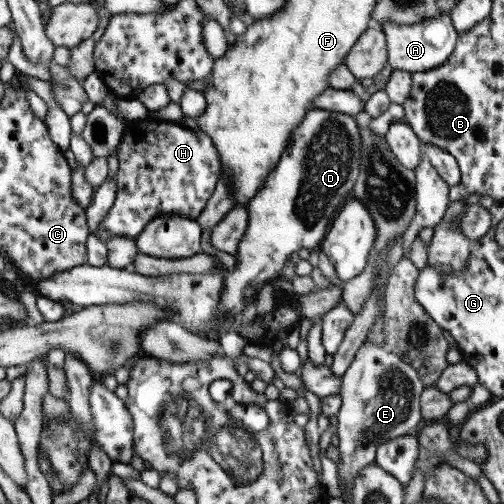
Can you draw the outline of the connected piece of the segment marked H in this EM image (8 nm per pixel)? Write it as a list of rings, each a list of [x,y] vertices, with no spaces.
[[[152,117],[134,121],[124,120],[122,134],[120,142],[114,148],[118,160],[114,201],[93,235],[98,237],[99,231],[107,231],[108,239],[113,236],[137,237],[143,231],[143,227],[160,214],[176,214],[195,219],[212,195],[219,179],[220,164],[211,139],[199,129],[195,132],[178,122],[167,122]]]

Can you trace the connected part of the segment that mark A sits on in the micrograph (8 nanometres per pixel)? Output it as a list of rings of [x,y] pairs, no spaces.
[[[449,13],[440,14],[435,18],[418,22],[418,24],[411,24],[411,26],[397,26],[391,22],[383,22],[383,26],[379,30],[385,39],[387,64],[392,69],[407,71],[410,74],[431,70],[439,66],[439,63],[445,62],[458,37],[449,20]]]

